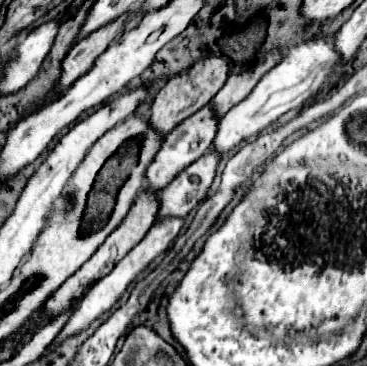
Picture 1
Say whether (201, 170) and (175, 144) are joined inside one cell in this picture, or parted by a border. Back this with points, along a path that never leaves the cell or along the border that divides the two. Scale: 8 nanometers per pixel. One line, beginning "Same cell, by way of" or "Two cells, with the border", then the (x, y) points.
Two cells, with the border (158, 195), (187, 166), (190, 166), (193, 162), (199, 160), (202, 155), (210, 151)

